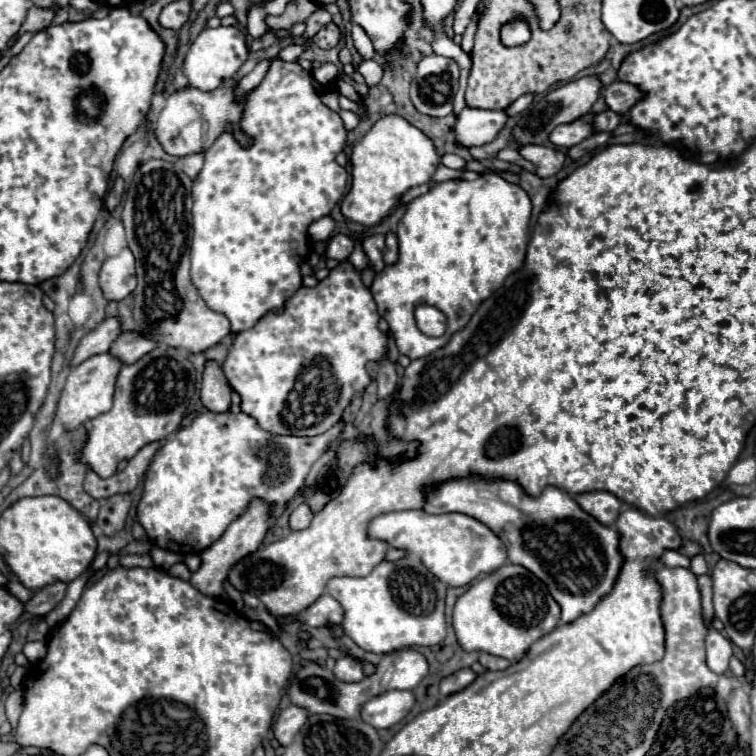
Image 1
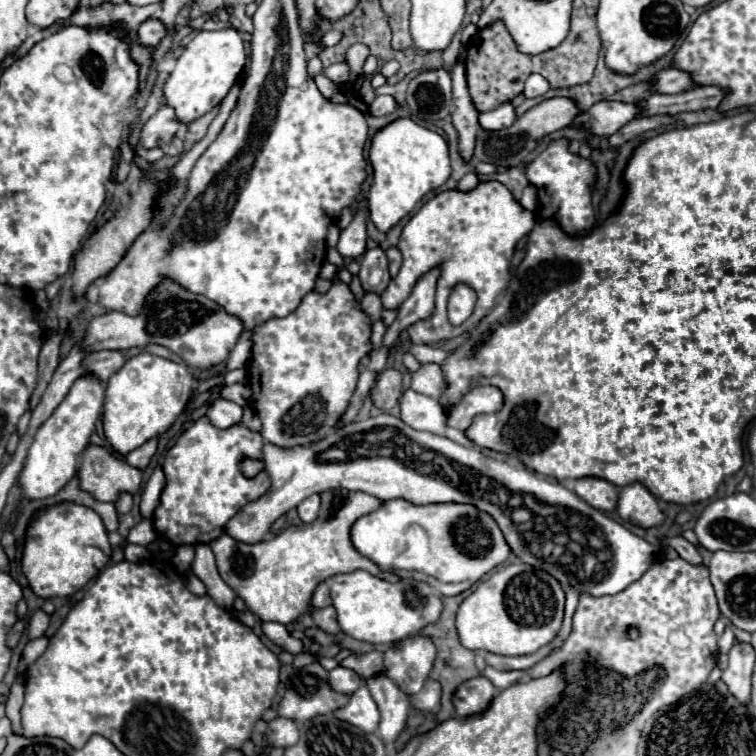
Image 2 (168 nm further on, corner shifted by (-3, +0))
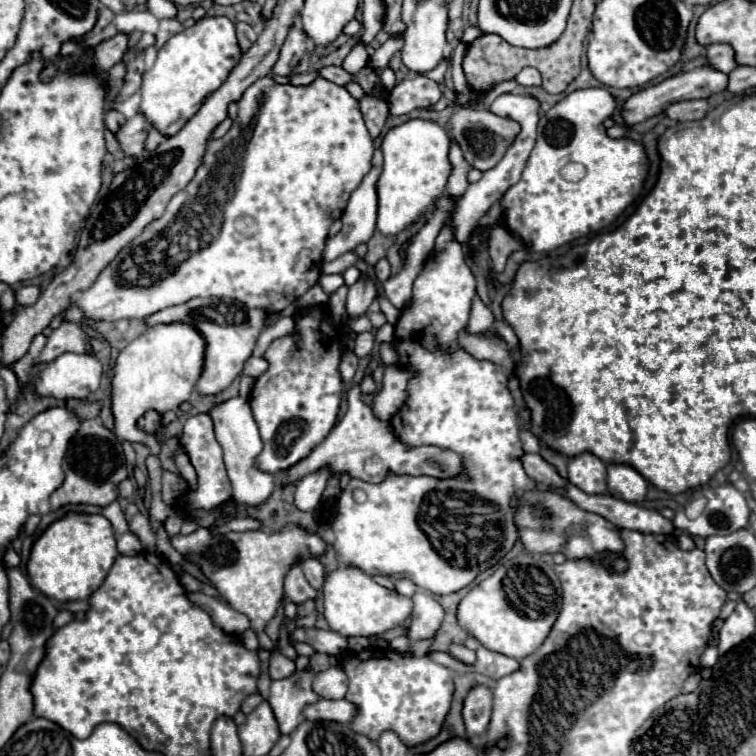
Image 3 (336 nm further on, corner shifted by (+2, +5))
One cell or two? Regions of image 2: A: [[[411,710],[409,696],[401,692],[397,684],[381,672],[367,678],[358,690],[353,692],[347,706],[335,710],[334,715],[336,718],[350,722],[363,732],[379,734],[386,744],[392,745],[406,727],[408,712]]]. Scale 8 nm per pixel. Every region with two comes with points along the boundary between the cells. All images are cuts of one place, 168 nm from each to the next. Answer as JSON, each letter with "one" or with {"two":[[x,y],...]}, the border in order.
{"A":{"two":[[364,682],[370,696],[378,707],[379,722],[376,732]]}}

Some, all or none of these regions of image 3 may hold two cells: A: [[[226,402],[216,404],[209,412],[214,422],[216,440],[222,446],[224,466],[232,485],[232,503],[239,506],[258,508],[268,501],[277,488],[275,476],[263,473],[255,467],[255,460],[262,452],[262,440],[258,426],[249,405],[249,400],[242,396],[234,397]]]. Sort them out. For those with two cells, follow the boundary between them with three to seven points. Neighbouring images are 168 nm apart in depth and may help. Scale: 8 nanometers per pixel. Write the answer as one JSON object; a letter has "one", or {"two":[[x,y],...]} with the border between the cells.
{"A":"one"}

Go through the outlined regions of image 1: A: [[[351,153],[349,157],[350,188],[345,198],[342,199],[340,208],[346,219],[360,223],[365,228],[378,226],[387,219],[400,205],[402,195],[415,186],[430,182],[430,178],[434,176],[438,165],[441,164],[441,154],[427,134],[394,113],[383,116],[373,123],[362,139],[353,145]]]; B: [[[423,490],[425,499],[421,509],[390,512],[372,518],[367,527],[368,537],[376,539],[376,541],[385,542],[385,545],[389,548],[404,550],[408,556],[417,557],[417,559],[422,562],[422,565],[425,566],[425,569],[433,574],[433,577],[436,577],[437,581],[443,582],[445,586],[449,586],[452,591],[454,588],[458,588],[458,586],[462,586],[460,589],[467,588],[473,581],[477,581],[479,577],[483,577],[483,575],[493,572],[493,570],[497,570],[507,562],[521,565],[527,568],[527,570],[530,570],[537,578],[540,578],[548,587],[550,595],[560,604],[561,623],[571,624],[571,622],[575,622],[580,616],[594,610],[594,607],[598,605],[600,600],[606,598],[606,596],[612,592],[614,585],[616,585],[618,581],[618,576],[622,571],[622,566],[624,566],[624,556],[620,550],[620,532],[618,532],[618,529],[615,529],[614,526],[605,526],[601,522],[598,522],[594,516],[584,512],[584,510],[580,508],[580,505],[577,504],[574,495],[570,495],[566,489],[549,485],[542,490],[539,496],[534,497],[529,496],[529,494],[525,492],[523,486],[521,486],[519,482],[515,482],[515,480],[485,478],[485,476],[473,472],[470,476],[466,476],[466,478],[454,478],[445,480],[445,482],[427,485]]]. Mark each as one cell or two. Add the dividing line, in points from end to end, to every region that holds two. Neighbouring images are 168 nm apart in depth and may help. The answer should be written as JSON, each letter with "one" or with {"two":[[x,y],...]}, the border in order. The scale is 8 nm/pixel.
{"A":"one","B":{"two":[[421,509],[433,514],[459,511],[475,517],[500,540],[506,550],[508,561]]}}

